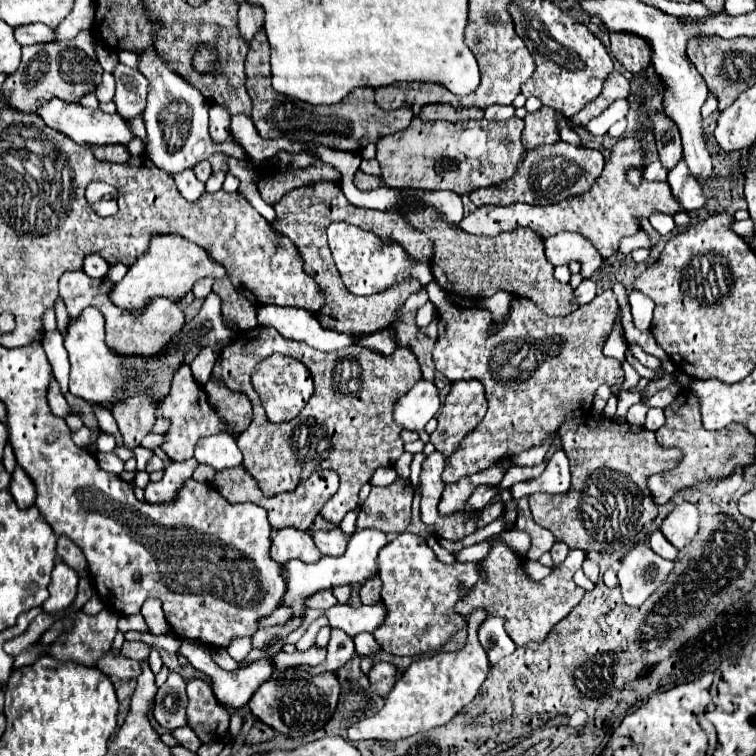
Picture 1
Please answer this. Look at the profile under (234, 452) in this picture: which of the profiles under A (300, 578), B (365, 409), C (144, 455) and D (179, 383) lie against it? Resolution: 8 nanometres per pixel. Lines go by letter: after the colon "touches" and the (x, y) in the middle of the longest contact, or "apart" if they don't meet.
A: apart
B: touches (240, 449)
C: apart
D: touches (207, 435)

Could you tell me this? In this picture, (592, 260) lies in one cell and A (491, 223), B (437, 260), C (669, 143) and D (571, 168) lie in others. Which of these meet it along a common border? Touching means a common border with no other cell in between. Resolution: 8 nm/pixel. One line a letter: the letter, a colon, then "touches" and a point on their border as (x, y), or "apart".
A: touches (581, 235)
B: touches (545, 254)
C: apart
D: apart

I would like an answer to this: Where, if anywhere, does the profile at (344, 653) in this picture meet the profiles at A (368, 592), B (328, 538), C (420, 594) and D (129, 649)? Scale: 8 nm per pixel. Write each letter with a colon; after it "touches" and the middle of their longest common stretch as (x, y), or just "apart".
A: apart
B: apart
C: apart
D: apart

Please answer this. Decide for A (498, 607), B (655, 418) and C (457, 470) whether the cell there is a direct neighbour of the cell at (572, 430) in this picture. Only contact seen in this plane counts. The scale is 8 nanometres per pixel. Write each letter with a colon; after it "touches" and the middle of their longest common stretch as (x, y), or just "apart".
A: touches (579, 548)
B: touches (649, 429)
C: touches (568, 419)

